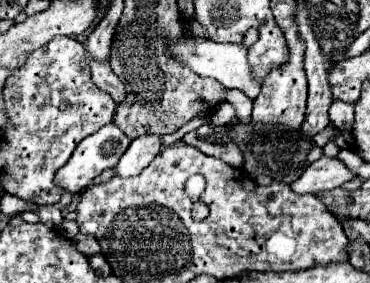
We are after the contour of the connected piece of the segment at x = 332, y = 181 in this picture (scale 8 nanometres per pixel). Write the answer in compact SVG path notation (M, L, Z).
M320 157L290 187L300 195L304 195L304 193L318 195L322 191L330 191L330 189L340 187L342 183L350 181L352 177L354 177L354 173L338 157L334 157L334 159Z

